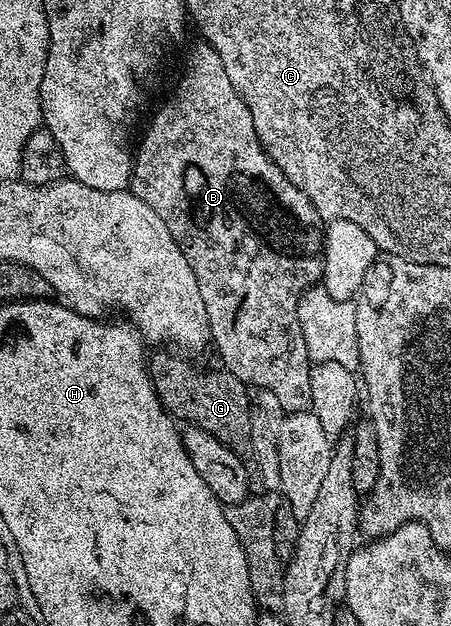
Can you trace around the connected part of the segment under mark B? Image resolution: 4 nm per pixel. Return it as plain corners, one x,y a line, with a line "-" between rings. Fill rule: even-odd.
197,42
197,45
189,52
189,57
185,60
185,73
181,76
181,81
177,84
177,89
173,92
173,97
158,110
153,116
153,121
149,124
149,129
141,136
141,141
136,141
133,154
133,177
129,180
129,188
163,222
167,222
167,230
171,230
171,238
183,250
195,278
199,282
199,294
203,294
203,306
207,306
207,320
209,322
209,334
212,347
217,347
217,352
221,355
221,360
227,371
235,378
239,378
246,386
254,389
271,391
278,399
278,404
286,413
308,412
313,407
311,402
311,374
309,369
311,361
307,354
307,342
303,342
303,330
299,326
299,302
301,296
311,287
314,287
322,279
325,271
325,233
323,231
323,221
321,215
315,210
315,206
275,166
275,162
263,150
263,146
257,137
255,122
243,102
243,98
231,86
231,78
227,78
227,70
223,70
223,58
215,54
215,50
207,43

